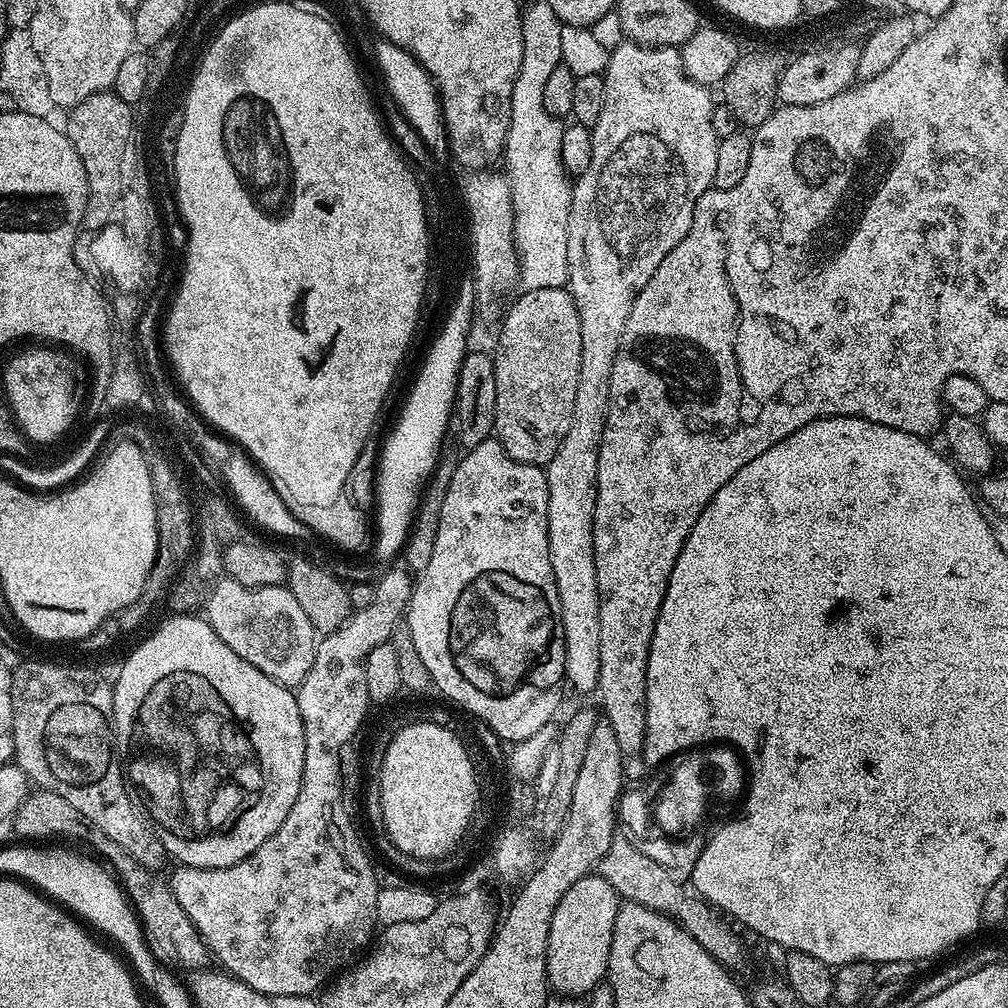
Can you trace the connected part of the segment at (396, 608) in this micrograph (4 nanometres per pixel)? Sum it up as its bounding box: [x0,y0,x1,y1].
[170,568,413,996]

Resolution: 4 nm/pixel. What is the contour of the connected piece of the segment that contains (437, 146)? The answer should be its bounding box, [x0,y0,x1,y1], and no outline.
[374,38,445,156]

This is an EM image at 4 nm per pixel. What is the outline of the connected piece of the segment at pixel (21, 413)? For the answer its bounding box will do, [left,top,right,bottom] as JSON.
[4,346,82,444]

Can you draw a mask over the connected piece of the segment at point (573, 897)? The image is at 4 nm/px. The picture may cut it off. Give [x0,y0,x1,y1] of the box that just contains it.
[546,874,621,997]

